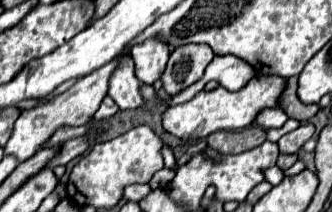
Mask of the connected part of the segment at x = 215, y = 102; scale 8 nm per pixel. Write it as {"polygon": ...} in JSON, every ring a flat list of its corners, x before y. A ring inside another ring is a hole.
{"polygon":[[255,75,245,87,239,91,227,91,225,87,217,87,213,91,199,91,191,101,167,107,163,113,163,127,171,135,179,139,199,139,221,129,243,129,253,123,257,111,265,107,275,107,277,99,285,87,285,79,275,75]]}

